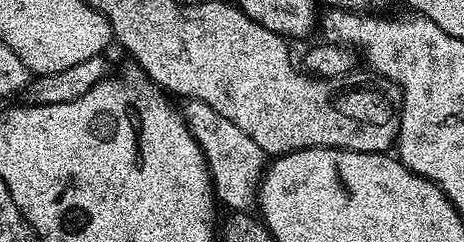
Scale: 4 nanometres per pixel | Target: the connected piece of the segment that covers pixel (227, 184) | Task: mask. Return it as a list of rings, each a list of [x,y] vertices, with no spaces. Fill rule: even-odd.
[[[186,100],[181,105],[182,117],[186,119],[188,130],[196,138],[210,171],[210,181],[215,197],[223,209],[244,212],[255,207],[258,187],[262,184],[262,173],[266,171],[268,157],[240,126],[228,122],[228,118],[216,114],[208,102]]]

